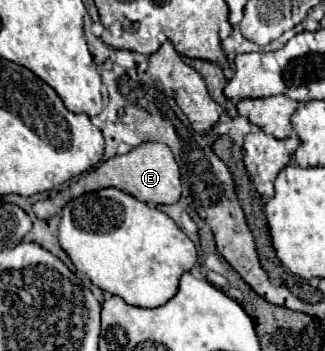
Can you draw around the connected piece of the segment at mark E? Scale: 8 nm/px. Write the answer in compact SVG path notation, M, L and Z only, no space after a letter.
M143 143L125 155L111 157L111 159L99 163L91 171L77 177L75 183L69 183L69 187L59 191L57 195L33 203L33 211L37 217L47 219L47 217L57 215L63 209L63 205L69 203L71 199L75 199L83 193L89 193L89 191L105 189L105 187L117 187L117 189L133 195L135 199L141 199L151 205L171 205L171 203L177 203L181 197L181 173L179 173L179 165L177 165L171 149L165 143Z

